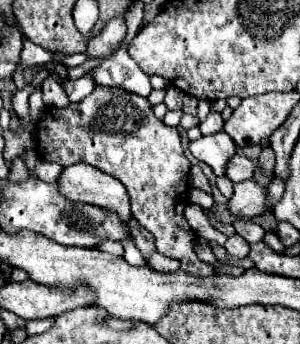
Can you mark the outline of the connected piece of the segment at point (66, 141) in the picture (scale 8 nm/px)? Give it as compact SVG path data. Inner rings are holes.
M96 87L80 103L70 103L64 109L54 109L54 107L46 109L42 119L36 123L36 151L40 153L42 159L58 163L62 167L70 167L74 163L88 163L116 177L128 191L132 215L138 219L138 223L144 229L148 229L154 235L158 253L178 259L182 263L182 269L192 275L212 275L214 267L200 261L194 253L196 235L184 217L184 207L188 203L186 199L188 199L190 161L184 157L178 129L166 127L160 119L156 119L148 99L120 89Z

